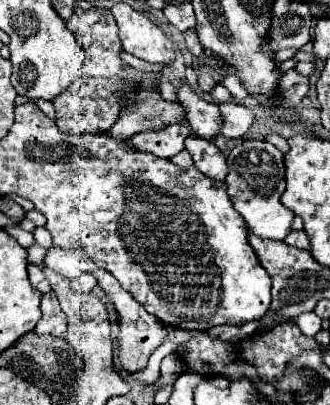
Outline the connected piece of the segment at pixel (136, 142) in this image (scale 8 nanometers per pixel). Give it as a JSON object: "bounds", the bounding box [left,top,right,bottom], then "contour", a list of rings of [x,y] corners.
{"bounds":[128,123,188,159],"contour":[[[174,123],[162,131],[136,133],[134,137],[128,139],[128,145],[136,147],[136,151],[144,151],[144,153],[152,153],[156,157],[170,159],[184,149],[186,137],[188,137],[188,127]]]}

